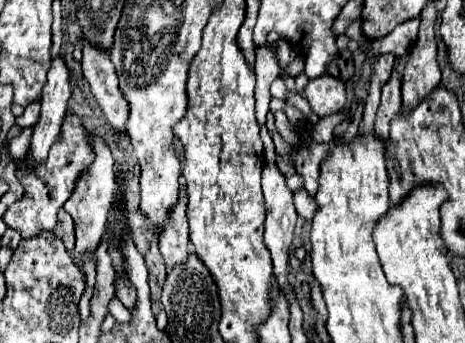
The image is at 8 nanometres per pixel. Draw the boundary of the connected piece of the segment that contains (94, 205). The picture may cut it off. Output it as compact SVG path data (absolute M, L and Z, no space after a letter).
M89 132L89 146L95 152L95 160L91 162L91 166L87 170L81 172L81 176L77 178L77 186L71 194L71 198L65 202L65 210L71 214L71 218L75 220L75 230L77 230L77 244L73 254L81 256L81 254L91 254L97 248L97 242L103 238L105 234L105 224L107 224L107 216L113 204L113 196L117 192L117 180L115 180L115 170L113 170L113 156L111 150L107 146L107 142L99 136L95 136L93 132Z

